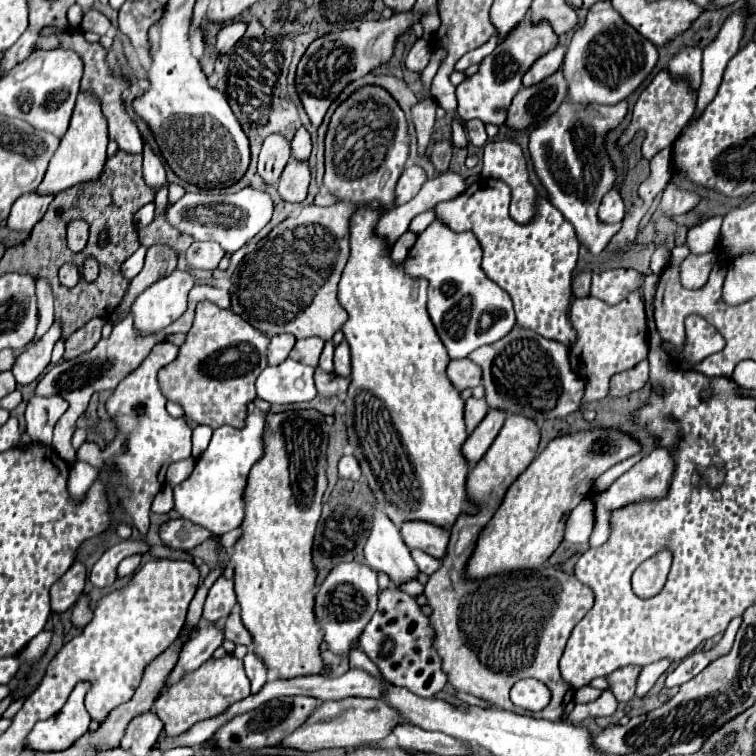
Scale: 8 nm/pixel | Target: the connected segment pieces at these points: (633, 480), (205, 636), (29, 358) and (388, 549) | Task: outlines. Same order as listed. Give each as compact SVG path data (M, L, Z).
M660 448L660 450L654 450L650 456L644 456L638 464L634 464L628 472L624 472L620 478L616 478L612 482L610 488L606 488L604 492L594 492L594 504L596 504L596 520L594 520L594 530L592 530L592 536L590 536L590 548L598 548L606 542L608 534L610 534L610 528L608 528L608 520L610 520L610 514L624 506L624 504L630 504L630 502L638 502L642 498L662 498L666 492L668 492L668 484L670 484L670 476L674 472L674 464L670 460L670 454Z
M216 624L200 628L200 632L190 642L184 644L180 658L178 658L174 670L168 674L168 680L162 688L162 692L168 692L168 688L172 688L172 684L176 684L176 682L180 682L186 672L194 672L200 664L204 664L212 656L212 652L222 644L222 640L224 640L224 632Z
M52 324L52 328L40 340L34 340L16 356L12 366L16 382L28 384L46 370L46 366L50 364L52 348L58 342L58 338L60 338L60 324Z
M376 502L372 504L372 528L364 546L364 556L366 564L376 572L386 572L394 586L414 580L418 574L418 566L414 564L398 526L384 516Z

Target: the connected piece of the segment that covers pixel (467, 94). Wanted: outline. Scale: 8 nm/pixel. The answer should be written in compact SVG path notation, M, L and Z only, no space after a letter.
M522 20L508 36L504 36L502 42L498 42L496 52L492 56L486 56L480 62L480 68L476 74L466 76L464 82L456 86L456 96L458 96L458 114L462 120L472 120L478 118L482 122L490 124L504 124L506 120L506 110L516 96L516 92L522 88L522 76L528 72L528 68L544 56L544 52L550 52L558 44L558 34L552 32L552 26L542 20L542 22L532 22L532 20Z

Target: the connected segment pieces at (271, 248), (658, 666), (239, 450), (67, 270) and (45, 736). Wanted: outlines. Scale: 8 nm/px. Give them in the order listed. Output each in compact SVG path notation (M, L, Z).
M336 202L332 206L304 206L298 216L288 216L284 222L280 222L260 244L254 252L254 262L244 262L236 270L236 282L232 284L230 296L232 296L232 310L248 320L254 328L260 332L274 336L282 332L294 334L300 338L318 336L322 340L330 340L336 330L342 328L342 324L348 320L346 310L338 304L336 298L336 286L340 280L340 274L348 260L348 220L352 214L350 202Z
M658 660L658 662L652 662L648 666L644 666L638 674L638 680L636 680L636 696L642 698L652 686L654 682L660 678L660 674L670 666L668 660Z
M248 414L244 428L222 426L214 430L210 446L198 458L194 472L188 480L174 486L174 510L192 520L198 526L208 528L212 534L226 534L240 526L244 518L244 500L242 492L246 486L246 476L252 464L262 456L262 428L264 428L264 414Z
M66 263L59 269L58 277L62 285L72 288L78 282L80 274L78 274L78 268L74 264Z
M80 682L64 708L44 720L38 722L32 732L28 734L28 746L40 752L52 752L52 750L66 750L72 746L84 732L88 732L90 726L90 714L84 708L84 696L90 690L88 682Z

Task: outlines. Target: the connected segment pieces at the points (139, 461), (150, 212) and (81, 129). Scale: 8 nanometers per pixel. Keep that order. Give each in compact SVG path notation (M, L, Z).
M168 340L156 344L156 348L152 348L152 352L140 362L140 366L124 376L124 380L120 380L120 384L108 398L108 416L116 426L114 440L104 444L102 448L96 442L84 442L76 452L76 460L92 464L98 472L108 474L108 482L118 498L118 506L126 516L132 518L142 536L148 530L152 500L164 486L168 464L190 458L192 452L192 430L184 418L172 418L166 412L166 398L160 392L156 380L158 370L164 364L170 364L176 356L178 348Z
M150 202L150 204L146 204L146 206L142 206L138 212L136 212L136 216L134 216L134 222L136 222L136 228L140 230L140 228L146 228L146 224L148 222L152 222L154 220L154 204Z
M84 92L76 100L70 128L64 134L64 138L60 140L60 146L54 152L50 166L46 170L46 176L40 182L40 186L36 188L36 192L46 196L46 194L56 194L66 188L72 188L80 182L96 180L96 176L100 176L100 170L104 168L104 162L106 162L106 146L108 146L108 128L106 128L102 110L100 110L100 102L96 96L88 96Z

